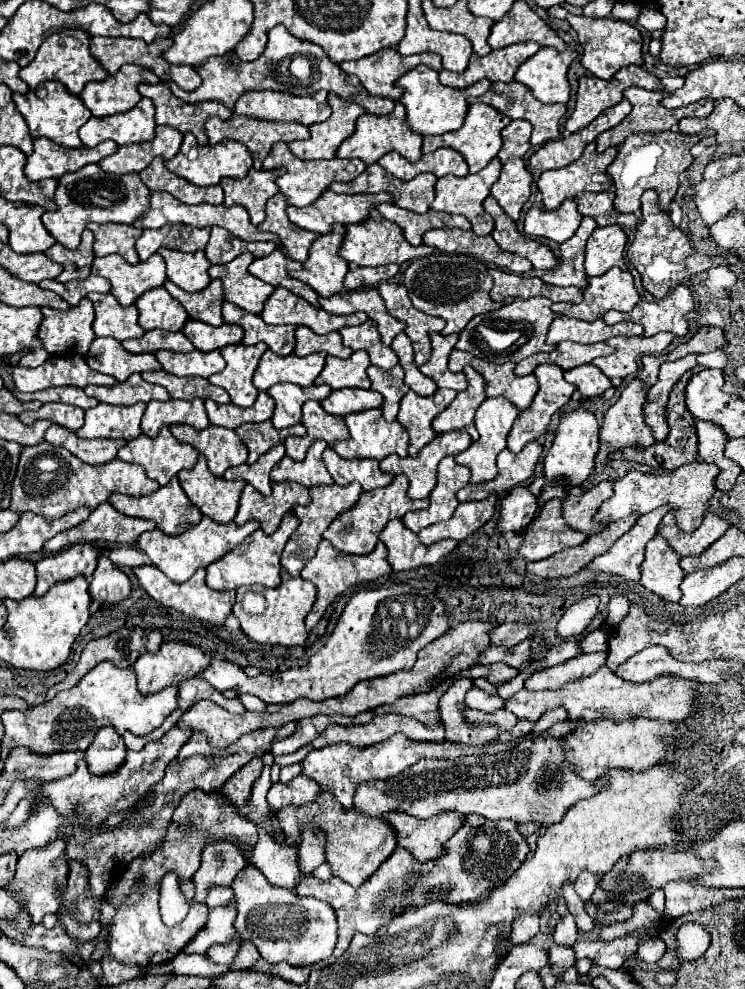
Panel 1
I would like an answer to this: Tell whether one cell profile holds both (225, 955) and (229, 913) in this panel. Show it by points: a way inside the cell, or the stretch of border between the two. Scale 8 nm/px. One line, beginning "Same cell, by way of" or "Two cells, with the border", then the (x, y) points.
Two cells, with the border (205, 954), (206, 952), (208, 952), (208, 949), (210, 947), (217, 944), (227, 944), (227, 942), (231, 941), (234, 937)

